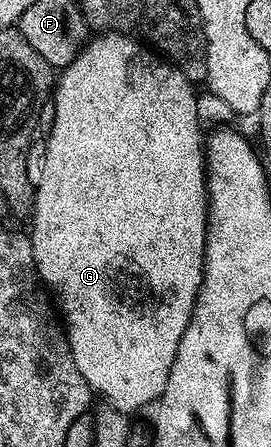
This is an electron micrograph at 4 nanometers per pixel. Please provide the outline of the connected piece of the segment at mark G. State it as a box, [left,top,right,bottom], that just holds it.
[28,32,208,414]

